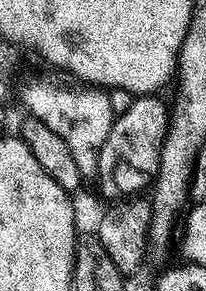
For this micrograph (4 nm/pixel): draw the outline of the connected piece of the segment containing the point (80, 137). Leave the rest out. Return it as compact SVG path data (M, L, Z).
M33 83L25 91L25 103L29 106L28 114L34 119L42 119L53 132L59 133L71 149L71 154L75 156L75 165L79 165L79 173L82 180L89 181L96 176L99 169L99 153L111 133L111 125L114 121L114 113L111 109L111 101L108 94L101 89L81 89L85 91L72 91L69 87L52 87L49 83Z

